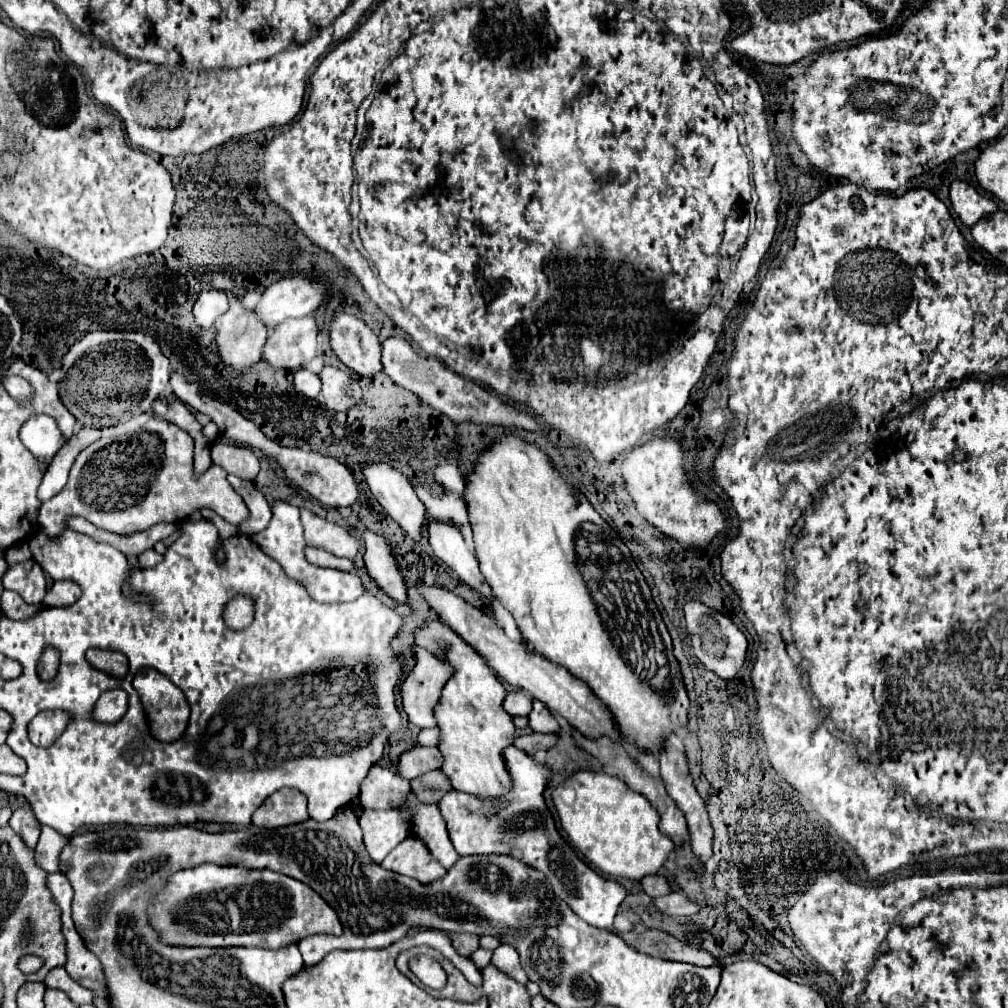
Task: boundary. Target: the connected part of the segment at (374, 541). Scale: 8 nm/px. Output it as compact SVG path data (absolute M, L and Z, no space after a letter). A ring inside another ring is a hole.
M365 531L363 533L365 539L365 569L369 573L369 577L377 583L377 587L381 591L385 591L395 603L405 603L407 601L407 593L405 593L405 581L397 569L397 563L391 555L391 547L385 543L385 539Z

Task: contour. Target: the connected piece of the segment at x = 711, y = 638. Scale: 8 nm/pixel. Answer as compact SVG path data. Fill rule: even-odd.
M689 601L685 605L685 621L687 621L687 631L689 631L689 637L693 643L693 651L699 657L699 661L709 671L717 673L719 677L731 679L745 661L745 653L747 653L745 635L723 613L711 609L699 601Z

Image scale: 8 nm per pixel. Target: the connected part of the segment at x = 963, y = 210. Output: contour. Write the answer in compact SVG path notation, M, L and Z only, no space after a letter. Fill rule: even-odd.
M955 179L951 183L949 197L951 197L953 211L967 227L973 227L979 219L983 219L999 209L993 199L981 195L975 187L971 187L967 181L961 181L961 179Z

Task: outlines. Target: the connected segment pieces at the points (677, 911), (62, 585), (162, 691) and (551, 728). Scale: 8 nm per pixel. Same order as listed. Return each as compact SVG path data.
M673 891L669 895L657 897L657 899L653 899L653 903L661 913L667 913L667 915L693 915L699 911L699 907L693 901L689 901L685 897L685 893L681 893L681 891L679 893Z
M55 581L43 599L43 607L69 607L79 599L79 585L73 581Z
M141 669L133 679L133 687L135 687L135 691L137 691L137 695L145 707L151 735L159 741L179 739L183 735L183 731L187 727L187 719L189 719L189 705L183 697L181 689L175 687L169 679L165 679L165 675L161 675L155 669Z
M537 699L533 701L533 709L527 715L527 719L529 719L529 727L535 733L557 733L559 731L559 721L551 715L547 705Z

